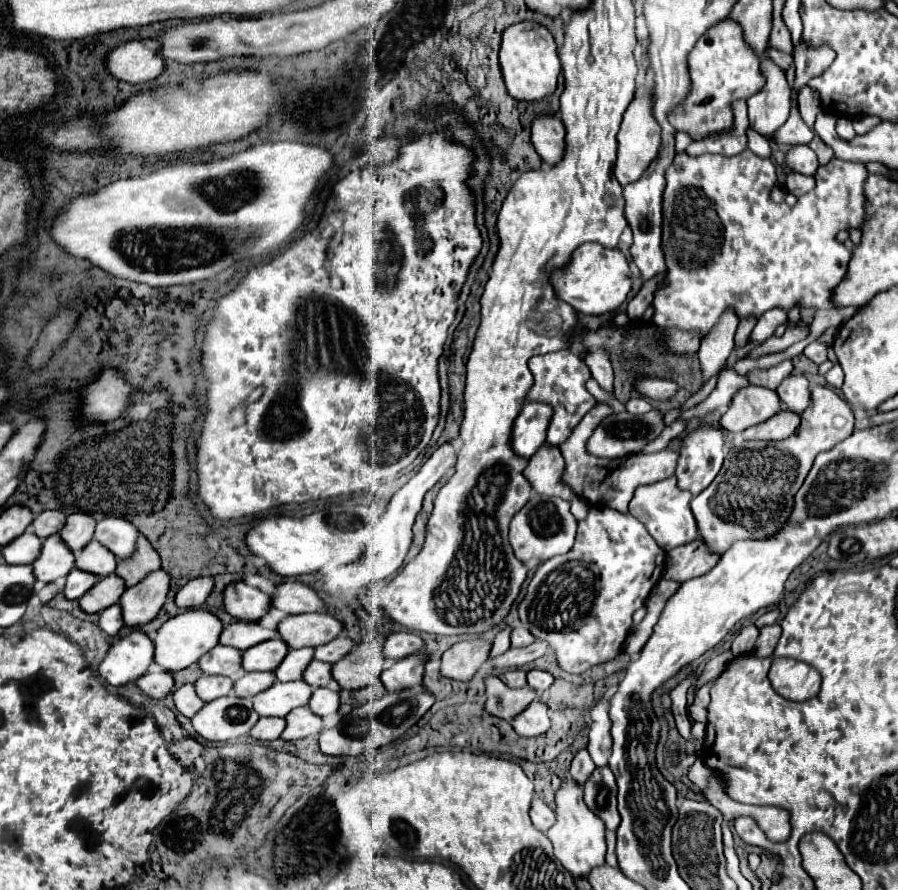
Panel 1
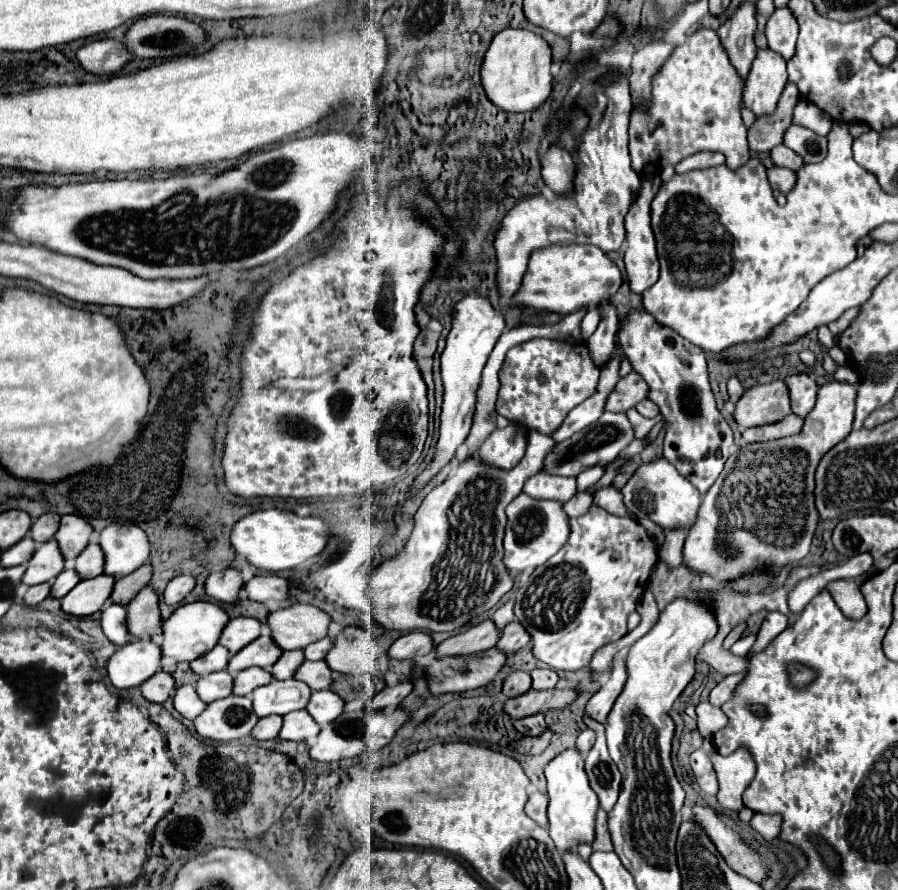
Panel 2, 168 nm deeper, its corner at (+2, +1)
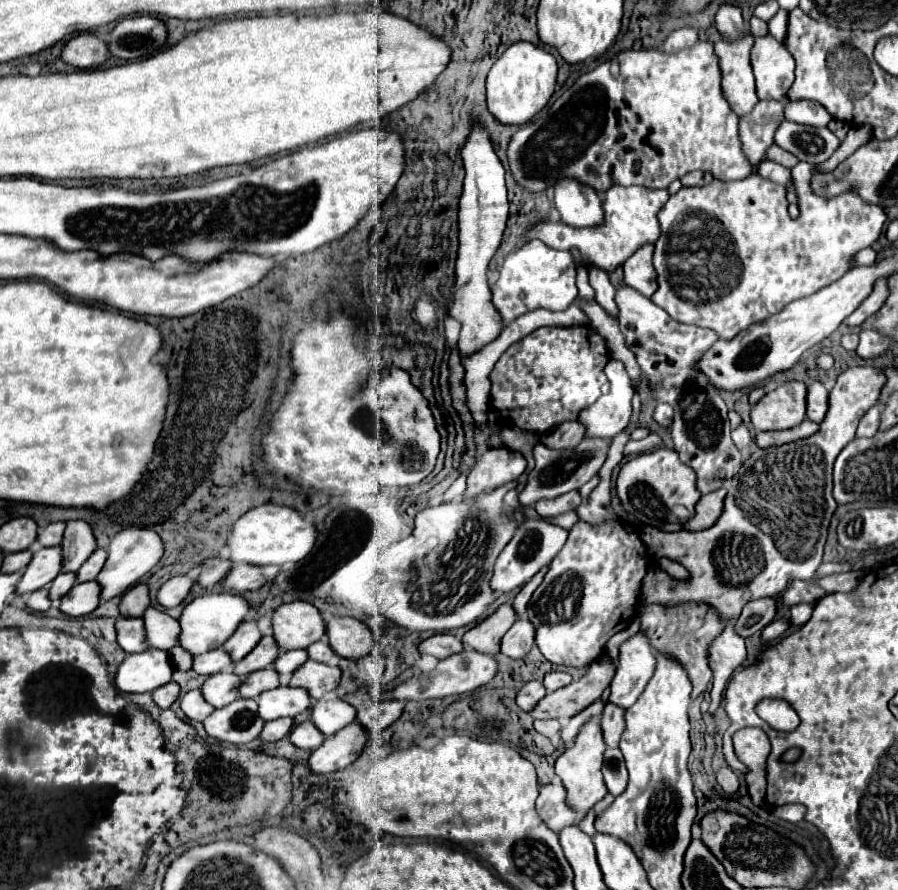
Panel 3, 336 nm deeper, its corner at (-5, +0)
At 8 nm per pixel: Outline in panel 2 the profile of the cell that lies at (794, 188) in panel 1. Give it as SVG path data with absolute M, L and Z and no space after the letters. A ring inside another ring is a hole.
M772 166L766 170L768 174L768 182L774 190L780 190L782 194L792 190L792 184L796 184L796 174L788 168L780 168L780 166Z

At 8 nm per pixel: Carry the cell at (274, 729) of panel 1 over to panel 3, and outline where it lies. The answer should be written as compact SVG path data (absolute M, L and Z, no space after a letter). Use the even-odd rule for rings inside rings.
M275 719L275 721L269 721L265 723L263 731L261 731L261 739L263 741L279 741L283 739L293 727L293 719Z

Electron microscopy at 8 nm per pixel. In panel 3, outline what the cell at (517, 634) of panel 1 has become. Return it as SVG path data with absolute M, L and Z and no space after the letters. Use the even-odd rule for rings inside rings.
M517 619L515 625L501 639L501 653L511 659L523 659L535 641L535 629L527 619Z

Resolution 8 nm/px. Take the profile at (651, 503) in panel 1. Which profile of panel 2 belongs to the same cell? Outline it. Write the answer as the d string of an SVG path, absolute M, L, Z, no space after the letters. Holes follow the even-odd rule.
M666 458L652 460L648 464L638 466L632 478L622 486L624 504L636 516L646 516L652 522L660 524L664 530L668 528L690 528L696 520L696 512L700 508L698 490L676 470Z

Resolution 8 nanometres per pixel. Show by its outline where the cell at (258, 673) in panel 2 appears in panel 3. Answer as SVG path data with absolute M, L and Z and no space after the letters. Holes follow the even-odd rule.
M267 667L267 669L259 669L251 675L247 675L247 679L243 681L241 685L241 697L249 697L249 699L255 699L259 697L263 691L267 689L275 689L279 685L279 675L273 667Z

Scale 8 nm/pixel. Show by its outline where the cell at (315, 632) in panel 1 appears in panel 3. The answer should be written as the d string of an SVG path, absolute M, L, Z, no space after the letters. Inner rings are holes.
M307 601L281 605L273 615L273 637L281 651L307 649L325 637L325 621L317 607Z

